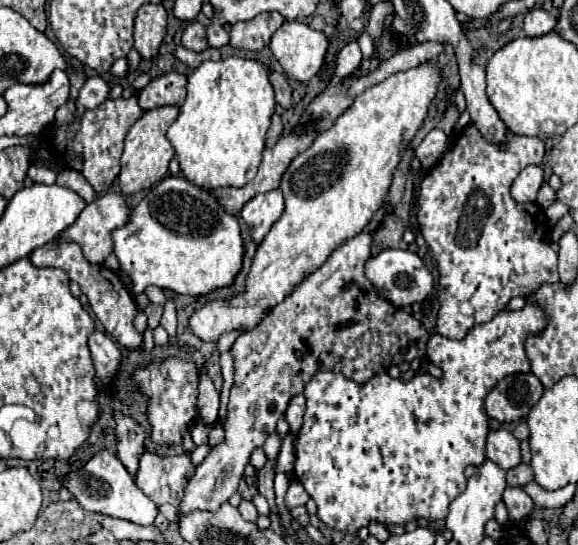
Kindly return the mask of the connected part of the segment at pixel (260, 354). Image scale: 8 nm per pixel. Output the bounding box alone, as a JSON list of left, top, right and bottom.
[177,233,429,517]

